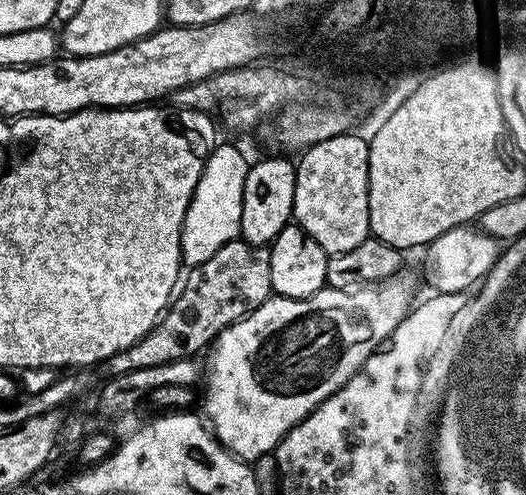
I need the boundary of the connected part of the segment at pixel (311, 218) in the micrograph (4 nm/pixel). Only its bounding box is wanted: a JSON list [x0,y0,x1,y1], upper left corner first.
[293,131,369,254]

